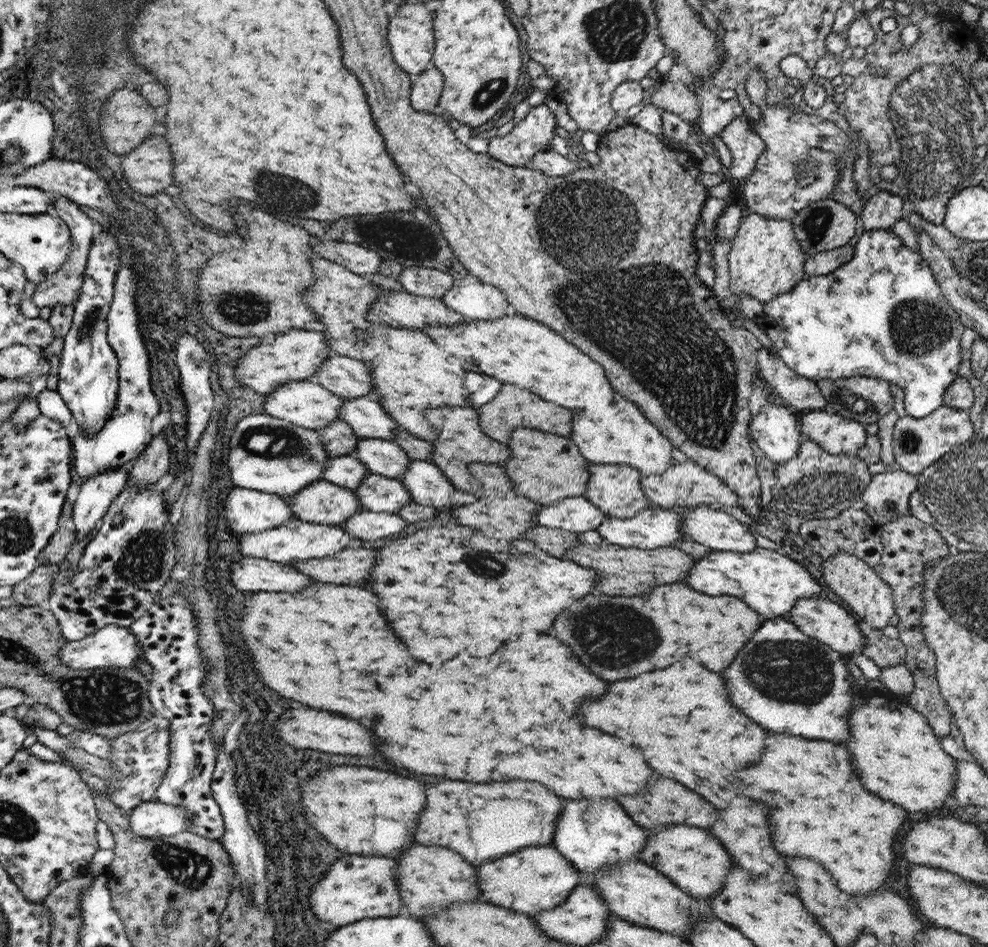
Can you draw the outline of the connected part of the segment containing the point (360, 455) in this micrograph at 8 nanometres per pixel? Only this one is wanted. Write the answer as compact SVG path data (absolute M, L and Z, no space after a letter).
M360 438L356 451L350 456L360 460L372 474L398 479L405 474L410 458L398 448L394 440Z

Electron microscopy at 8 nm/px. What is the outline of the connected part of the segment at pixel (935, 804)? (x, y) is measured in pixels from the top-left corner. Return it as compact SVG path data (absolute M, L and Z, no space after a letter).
M891 694L889 697L880 697L876 695L866 703L851 708L849 729L851 737L850 740L848 740L848 751L852 752L852 764L854 764L854 768L856 768L856 774L858 774L860 780L862 780L862 784L870 792L874 792L874 794L878 794L880 798L905 808L909 813L912 812L914 816L923 814L922 812L924 812L924 810L938 810L938 808L942 808L942 806L950 800L950 797L953 796L957 781L957 762L942 749L942 746L940 745L941 738L935 736L935 732L932 730L930 723L928 723L926 718L923 717L923 714L916 712L916 710L910 707L903 697L896 694Z

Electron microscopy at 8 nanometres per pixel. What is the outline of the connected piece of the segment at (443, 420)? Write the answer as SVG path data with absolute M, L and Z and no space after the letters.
M470 407L430 408L425 417L430 426L434 428L438 438L432 441L432 460L456 489L475 497L484 497L484 490L480 480L476 479L469 470L470 463L504 464L510 459L510 448L506 443L490 438L480 429L477 409Z

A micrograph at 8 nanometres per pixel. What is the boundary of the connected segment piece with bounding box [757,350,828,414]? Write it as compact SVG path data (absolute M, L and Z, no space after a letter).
M766 350L757 351L757 365L758 370L762 373L760 376L772 394L775 396L776 401L783 403L785 406L789 406L793 411L801 414L805 411L819 411L825 410L826 398L822 395L822 392L818 390L815 381L800 376L797 372L794 372L787 364L784 364L778 356L772 356L768 354Z

